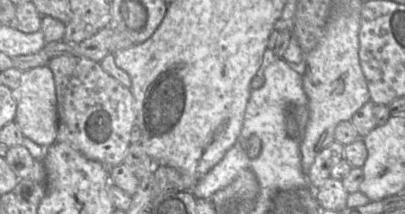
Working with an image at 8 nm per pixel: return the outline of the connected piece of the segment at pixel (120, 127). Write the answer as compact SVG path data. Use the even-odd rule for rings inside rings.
M61 55L49 59L57 98L56 142L67 143L86 158L107 168L122 164L129 146L136 114L130 88L123 86L95 62L81 55Z

